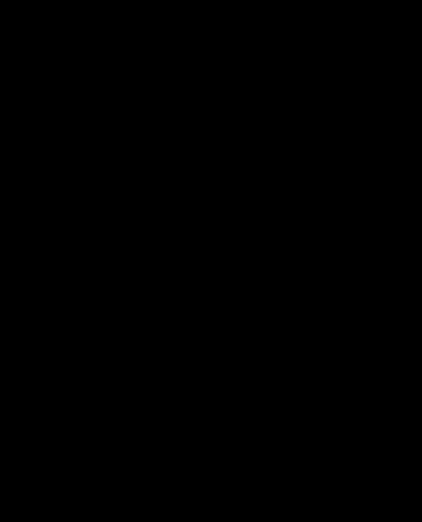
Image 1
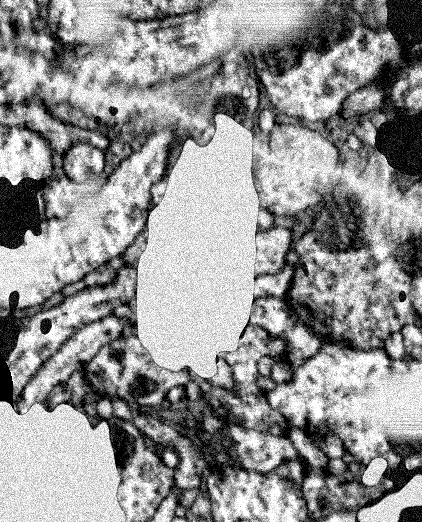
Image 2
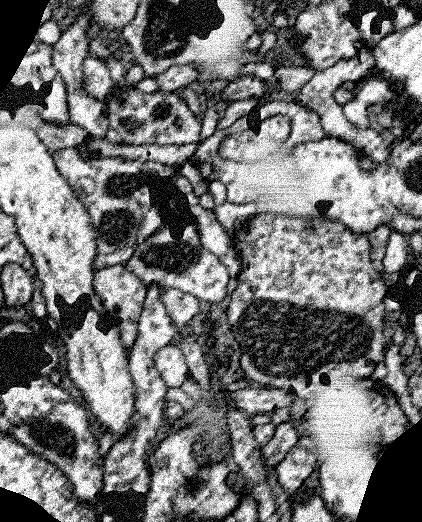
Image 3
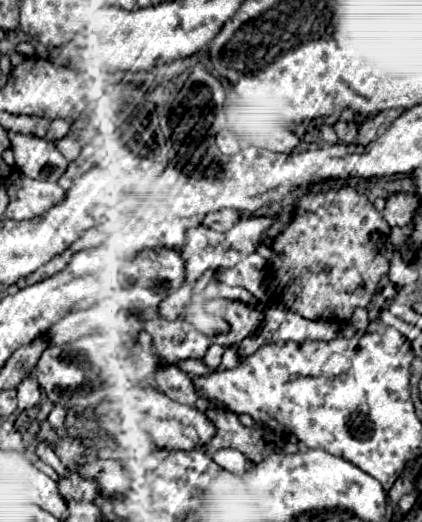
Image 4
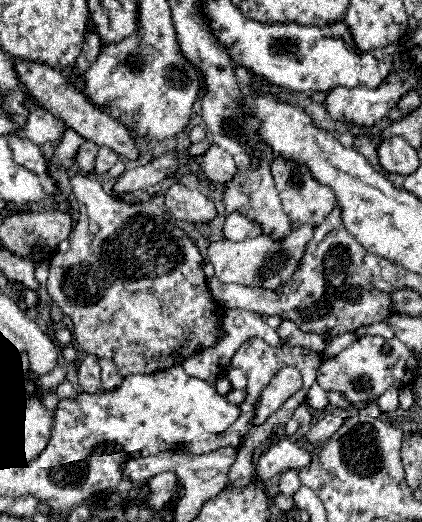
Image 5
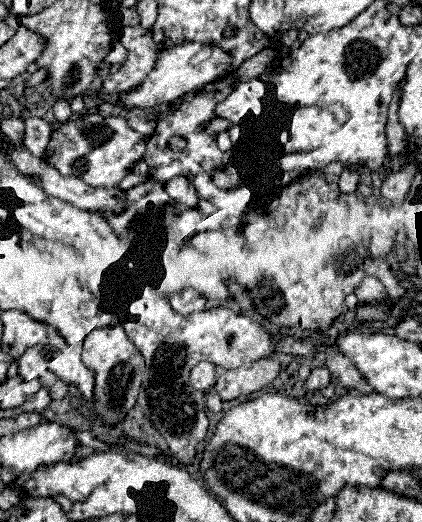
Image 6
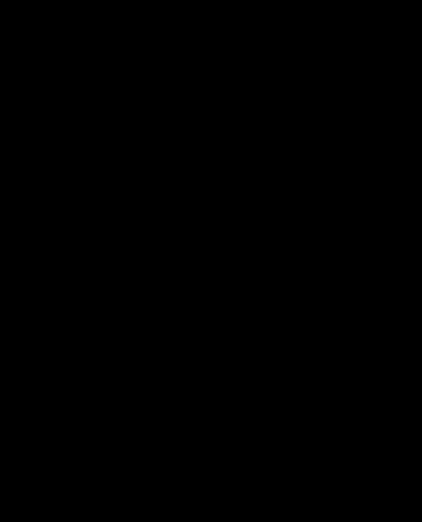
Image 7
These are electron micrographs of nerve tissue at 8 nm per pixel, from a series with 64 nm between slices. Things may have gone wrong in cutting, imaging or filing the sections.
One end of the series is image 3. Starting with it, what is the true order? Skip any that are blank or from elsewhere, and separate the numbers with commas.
3, 5, 2, 6, 4

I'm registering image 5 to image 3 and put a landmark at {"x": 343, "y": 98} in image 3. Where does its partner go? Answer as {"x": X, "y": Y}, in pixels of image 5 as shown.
{"x": 178, "y": 489}

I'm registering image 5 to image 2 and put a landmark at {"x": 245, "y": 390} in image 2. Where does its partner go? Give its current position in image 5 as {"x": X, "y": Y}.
{"x": 263, "y": 399}

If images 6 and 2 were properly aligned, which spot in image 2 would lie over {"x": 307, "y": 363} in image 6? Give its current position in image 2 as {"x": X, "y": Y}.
{"x": 358, "y": 152}

